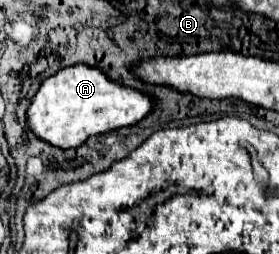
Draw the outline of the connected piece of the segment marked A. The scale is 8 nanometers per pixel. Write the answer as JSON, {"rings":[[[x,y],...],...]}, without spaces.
{"rings":[[[74,65],[60,69],[40,85],[26,111],[26,123],[38,139],[60,149],[76,149],[90,135],[138,123],[152,111],[152,107],[154,103],[148,95],[110,81],[100,69]]]}

